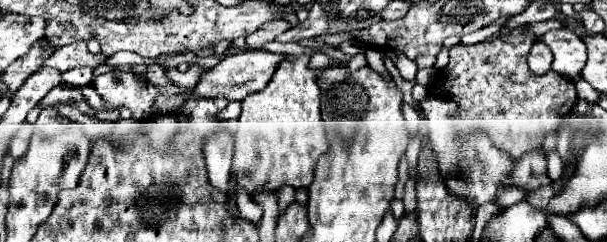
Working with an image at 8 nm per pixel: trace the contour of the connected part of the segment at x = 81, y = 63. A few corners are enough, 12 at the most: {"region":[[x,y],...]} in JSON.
{"region":[[84,41],[56,49],[42,67],[68,71],[98,67],[106,55],[92,55]]}

